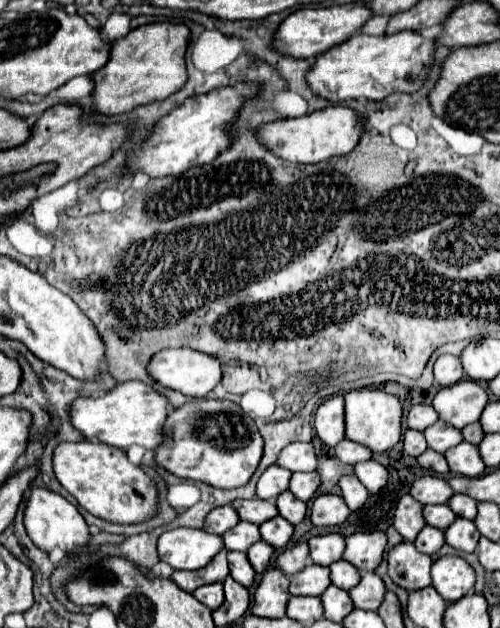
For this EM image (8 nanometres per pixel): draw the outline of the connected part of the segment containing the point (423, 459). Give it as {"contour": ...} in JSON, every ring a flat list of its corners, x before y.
{"contour":[[426,450,422,456,418,456,418,464,422,468,428,468,428,470,434,470,438,474,448,474,448,464,446,464,446,458,434,450]]}

